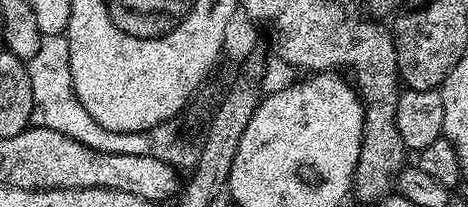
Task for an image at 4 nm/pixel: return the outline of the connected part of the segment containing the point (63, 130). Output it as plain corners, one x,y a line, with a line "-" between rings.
65,34
43,35
40,49
26,65
33,93
33,109
30,114
32,127
56,130
62,136
73,138
74,141
79,141
95,151
157,158
158,161
173,165
181,172
195,168
199,161
199,148
187,139
181,138
176,121
159,123
143,131
111,131
100,126
76,98
72,71
69,70
69,44

